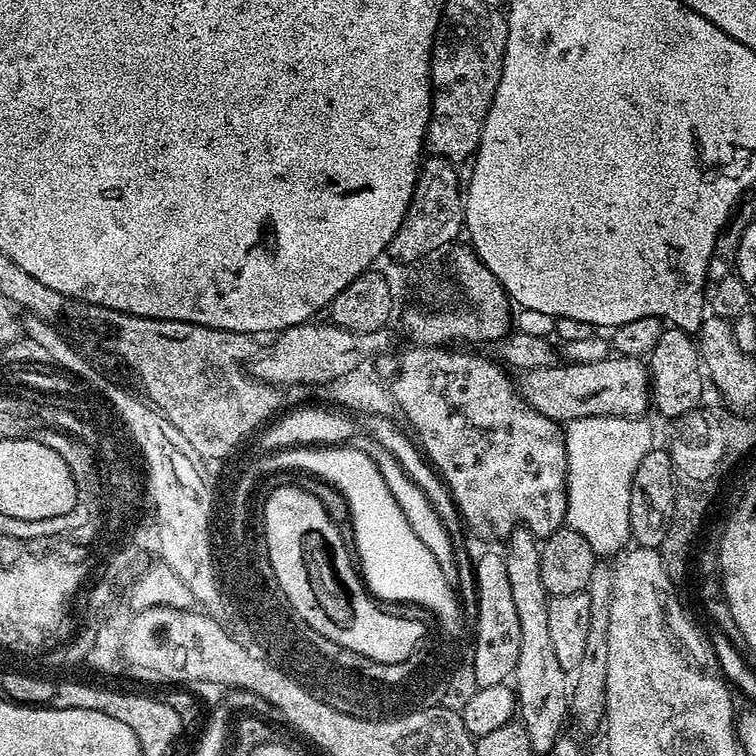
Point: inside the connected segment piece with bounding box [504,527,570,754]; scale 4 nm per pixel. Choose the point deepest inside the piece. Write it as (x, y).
(542, 692)

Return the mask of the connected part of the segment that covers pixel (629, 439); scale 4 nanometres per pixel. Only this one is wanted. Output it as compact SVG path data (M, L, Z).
M591 416L567 421L564 428L568 467L566 524L590 542L597 557L615 557L629 543L630 486L634 482L634 470L638 470L642 458L654 446L652 428L646 421L634 416Z

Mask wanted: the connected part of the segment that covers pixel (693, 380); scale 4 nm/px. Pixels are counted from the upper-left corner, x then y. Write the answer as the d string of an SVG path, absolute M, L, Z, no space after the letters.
M665 327L646 363L650 369L652 395L650 404L669 421L677 420L682 414L697 411L704 396L706 376L700 363L700 349L697 341L681 328Z

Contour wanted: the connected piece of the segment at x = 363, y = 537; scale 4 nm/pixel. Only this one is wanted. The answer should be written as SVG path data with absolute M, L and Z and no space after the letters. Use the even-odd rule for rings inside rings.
M295 446L283 449L274 460L277 464L288 463L295 473L324 480L344 495L350 506L356 535L358 568L373 597L381 601L405 600L408 604L425 604L441 624L458 624L462 605L457 593L442 576L434 555L411 530L370 457L349 446Z

